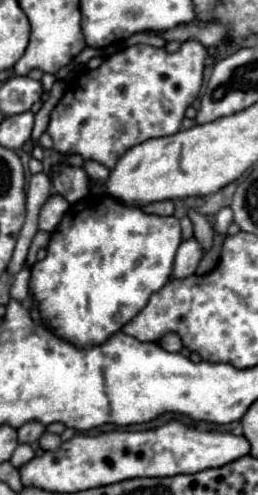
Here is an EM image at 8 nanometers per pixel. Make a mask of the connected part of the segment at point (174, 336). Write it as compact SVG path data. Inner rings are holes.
M166 333L166 335L160 339L160 347L164 347L166 351L172 351L172 353L178 353L178 351L182 349L180 335L178 335L178 333Z

